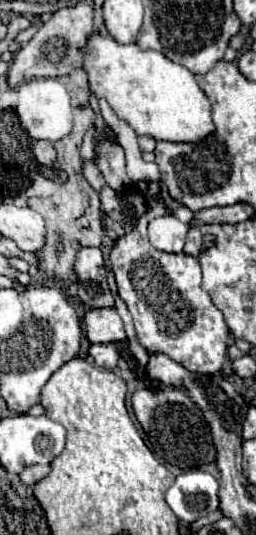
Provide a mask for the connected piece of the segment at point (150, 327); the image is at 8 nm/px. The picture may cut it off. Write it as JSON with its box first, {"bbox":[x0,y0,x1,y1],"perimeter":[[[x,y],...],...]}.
{"bbox":[110,182,228,374],"perimeter":[[[150,182],[150,192],[146,196],[150,204],[148,212],[138,220],[136,228],[130,234],[116,240],[110,252],[110,266],[116,278],[118,294],[134,318],[138,342],[150,354],[162,352],[190,372],[214,374],[226,362],[228,326],[222,318],[222,312],[200,288],[202,274],[198,260],[184,254],[158,252],[154,250],[154,246],[150,246],[146,232],[148,222],[152,218],[168,214],[166,204],[154,198],[154,194],[158,192],[160,184]]]}

